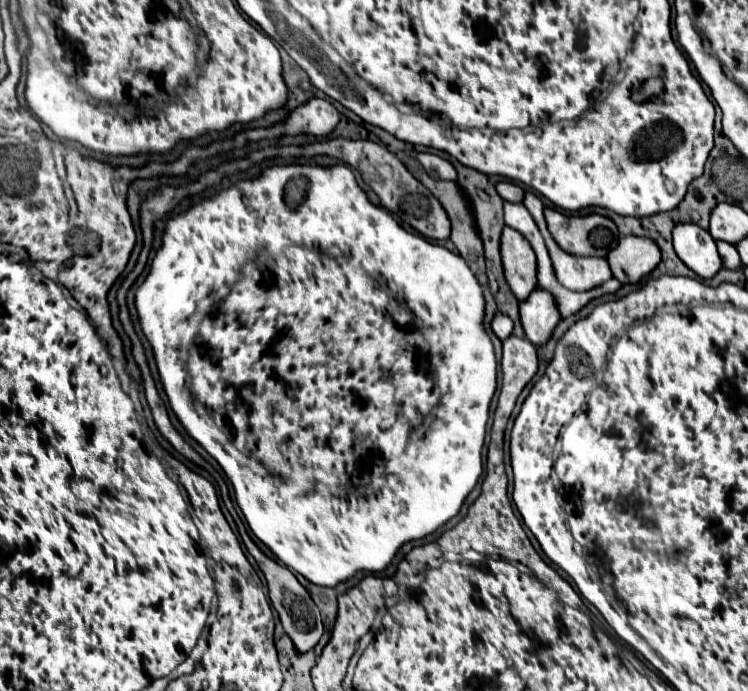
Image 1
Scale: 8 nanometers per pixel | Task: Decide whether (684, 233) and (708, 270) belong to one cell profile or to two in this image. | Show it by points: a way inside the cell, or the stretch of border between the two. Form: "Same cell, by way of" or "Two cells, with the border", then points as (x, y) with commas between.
Same cell, by way of (693, 252)

